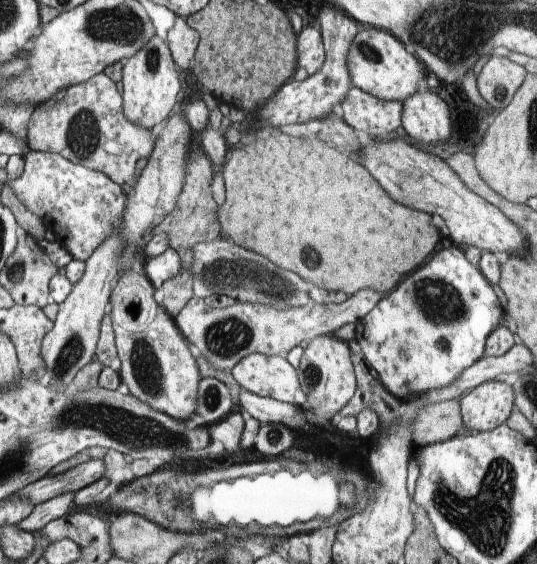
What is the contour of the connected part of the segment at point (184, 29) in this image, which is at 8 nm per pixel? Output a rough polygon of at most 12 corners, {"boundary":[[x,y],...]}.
{"boundary":[[178,17],[166,41],[175,63],[190,69],[200,33]]}

